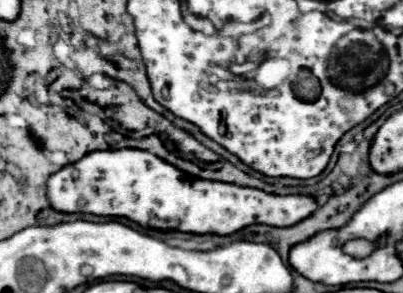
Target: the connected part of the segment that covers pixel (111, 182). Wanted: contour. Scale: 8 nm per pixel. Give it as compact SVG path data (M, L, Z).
M141 149L87 153L77 163L65 165L49 177L47 197L51 207L63 213L127 217L141 227L149 223L155 229L163 229L167 221L177 221L177 231L215 235L231 235L256 223L289 227L319 209L311 195L271 195L261 189L189 177L157 155Z

